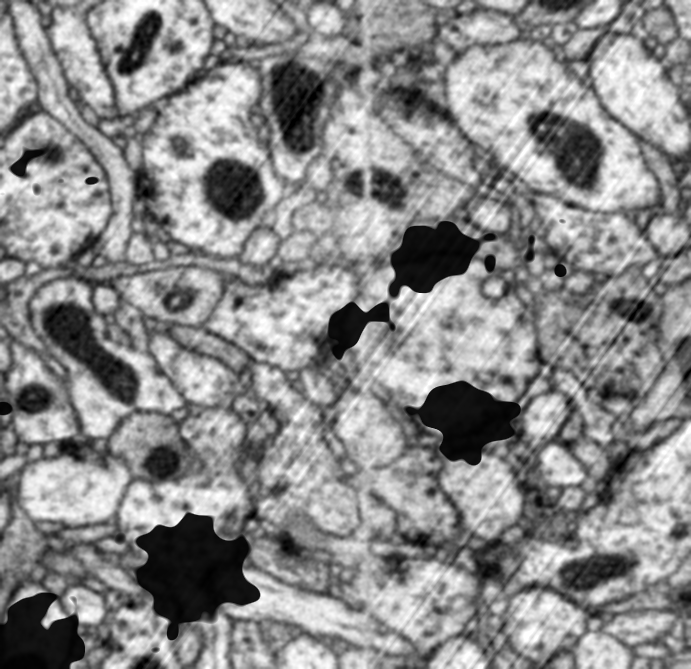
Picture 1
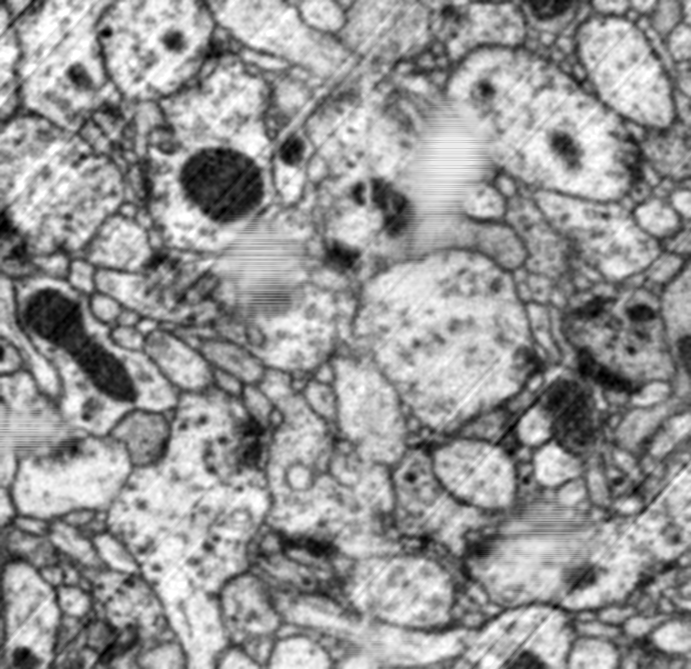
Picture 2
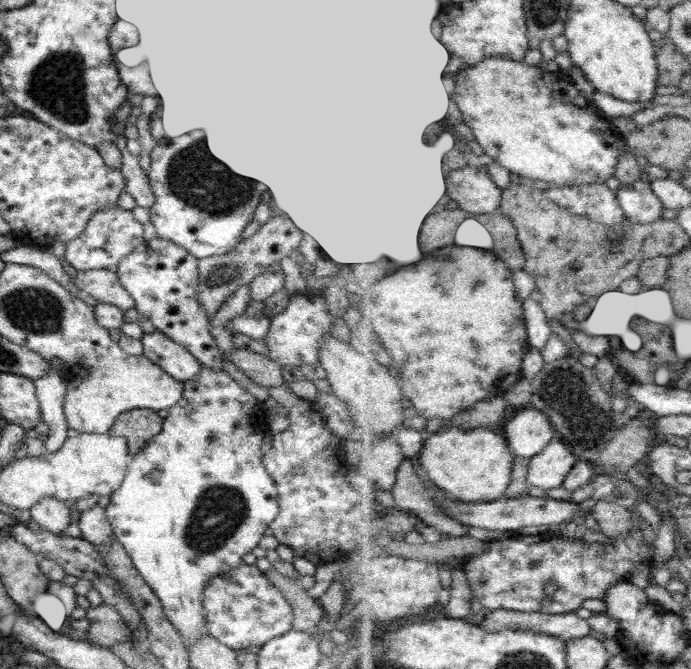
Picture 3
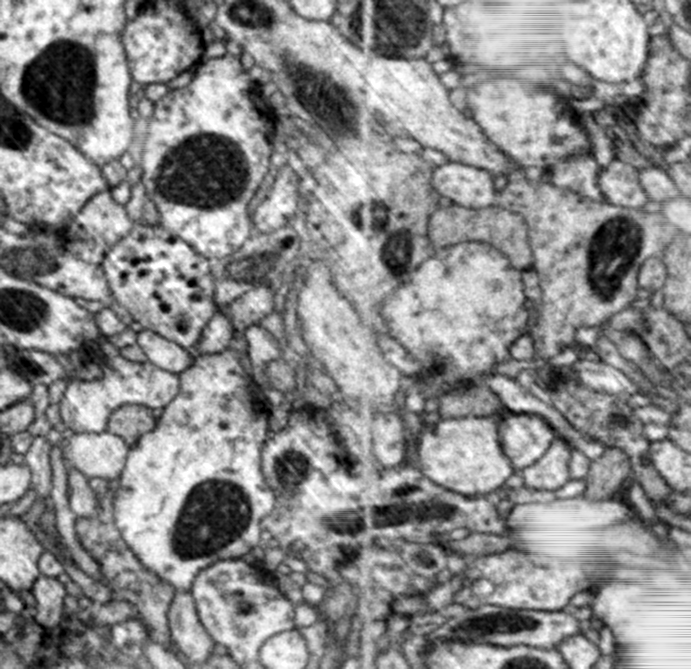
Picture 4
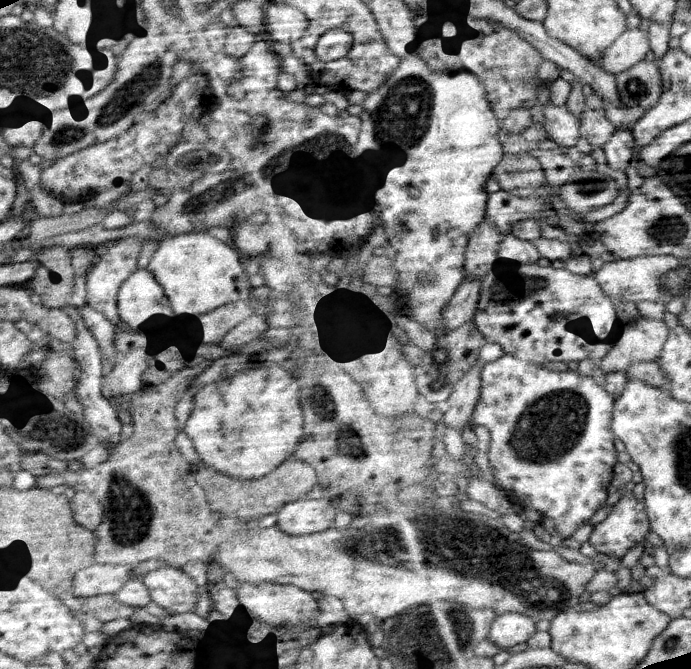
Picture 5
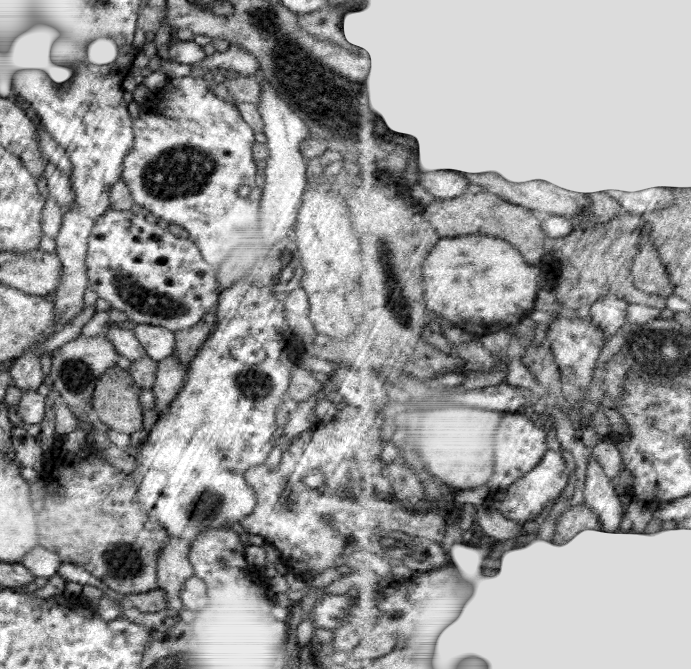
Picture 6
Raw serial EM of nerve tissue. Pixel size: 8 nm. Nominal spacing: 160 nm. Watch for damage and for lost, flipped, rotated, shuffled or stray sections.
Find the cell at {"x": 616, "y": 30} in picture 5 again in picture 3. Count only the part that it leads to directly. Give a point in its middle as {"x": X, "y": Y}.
{"x": 18, "y": 568}

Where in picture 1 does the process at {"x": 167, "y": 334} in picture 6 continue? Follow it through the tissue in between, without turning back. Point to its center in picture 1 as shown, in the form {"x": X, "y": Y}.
{"x": 201, "y": 381}

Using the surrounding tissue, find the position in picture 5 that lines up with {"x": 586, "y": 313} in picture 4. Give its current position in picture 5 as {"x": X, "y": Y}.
{"x": 132, "y": 447}

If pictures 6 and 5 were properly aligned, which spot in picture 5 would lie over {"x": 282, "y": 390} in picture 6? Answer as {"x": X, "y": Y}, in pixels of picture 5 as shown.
{"x": 383, "y": 259}

